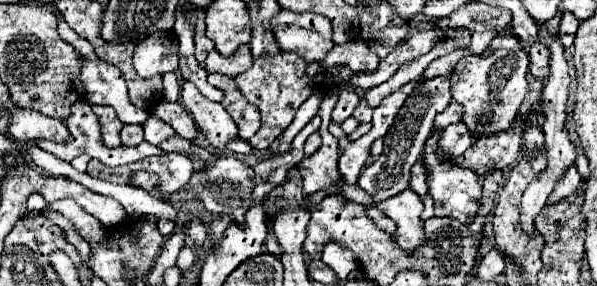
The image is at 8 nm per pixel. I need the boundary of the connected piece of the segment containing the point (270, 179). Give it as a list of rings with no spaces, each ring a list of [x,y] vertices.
[[[316,116],[310,124],[306,124],[298,136],[292,142],[292,148],[284,156],[270,156],[264,162],[258,162],[254,166],[254,190],[252,192],[252,201],[258,205],[277,185],[286,180],[286,174],[292,166],[296,166],[304,158],[304,140],[320,128],[320,116]]]

